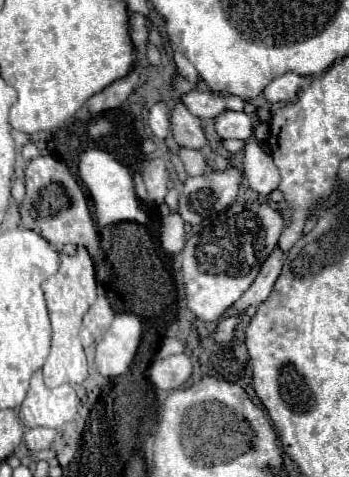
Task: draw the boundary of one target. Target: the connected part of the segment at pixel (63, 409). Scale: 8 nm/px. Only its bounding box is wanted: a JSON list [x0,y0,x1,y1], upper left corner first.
[18,371,78,429]

